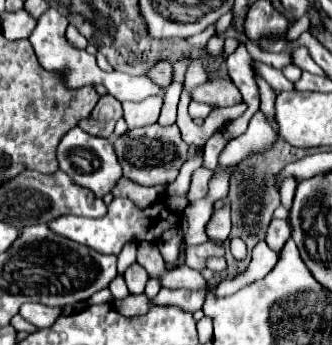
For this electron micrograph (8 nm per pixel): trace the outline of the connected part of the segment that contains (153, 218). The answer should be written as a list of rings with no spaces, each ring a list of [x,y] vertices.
[[[163,201],[155,203],[147,211],[141,211],[135,207],[135,215],[105,215],[101,219],[87,219],[87,217],[77,217],[77,215],[61,215],[53,221],[49,221],[49,229],[57,235],[63,235],[67,239],[73,239],[77,243],[83,243],[95,251],[101,253],[113,253],[119,255],[121,247],[127,241],[157,241],[165,229],[175,225],[179,217],[167,209]]]

